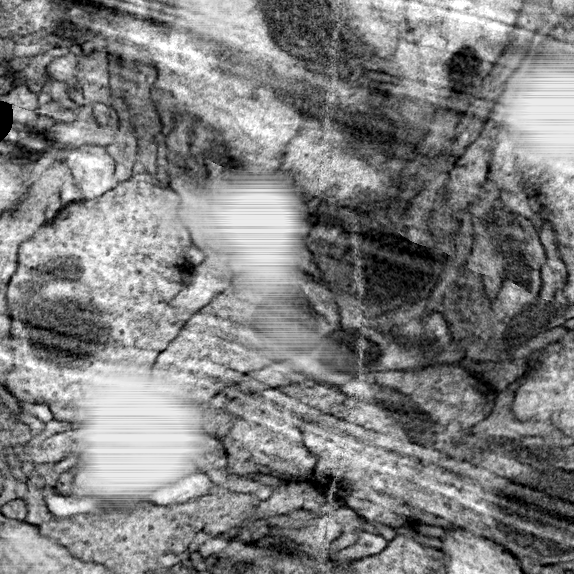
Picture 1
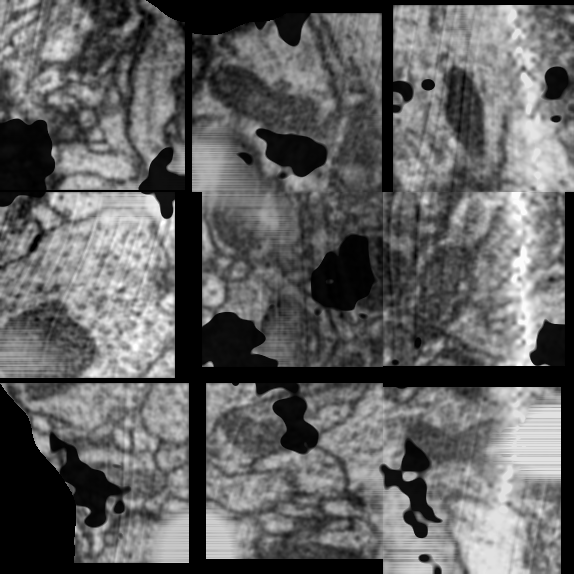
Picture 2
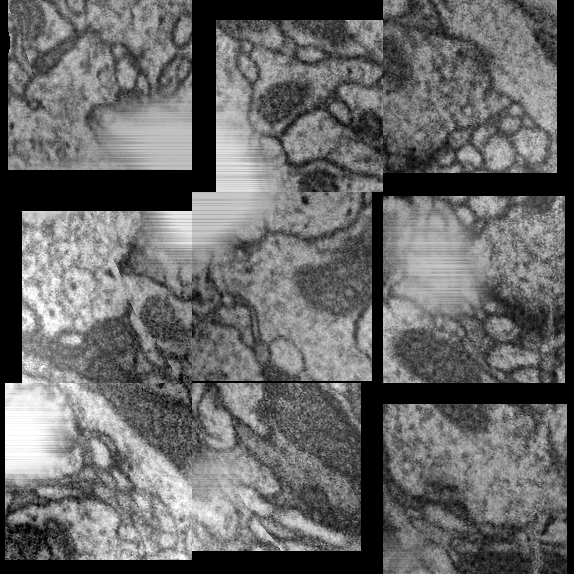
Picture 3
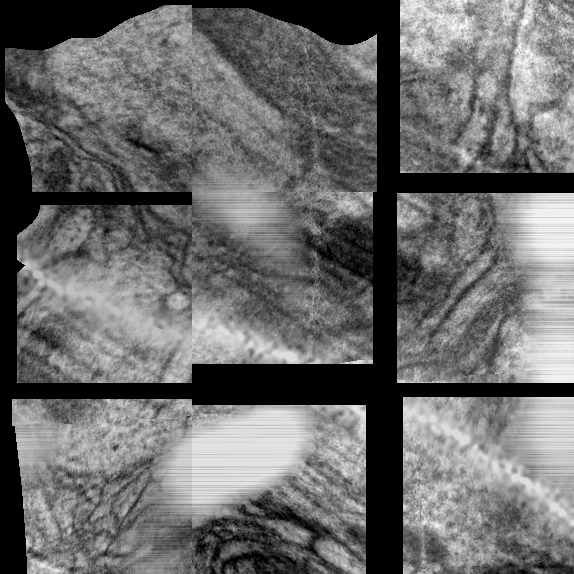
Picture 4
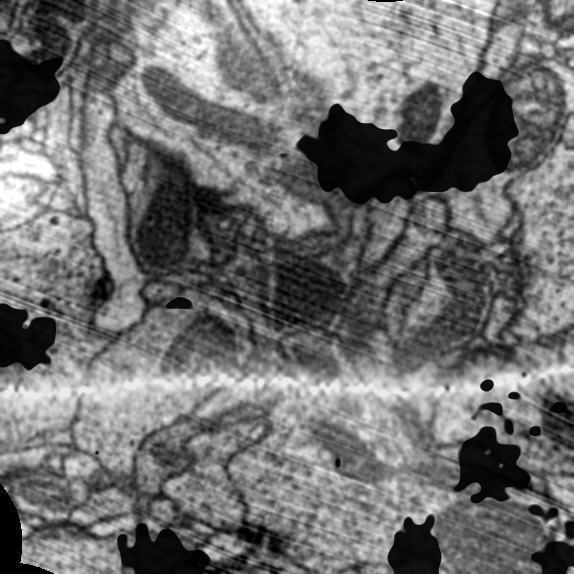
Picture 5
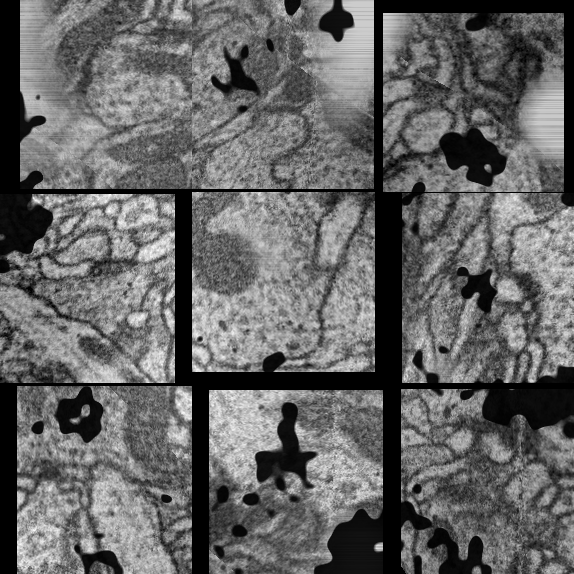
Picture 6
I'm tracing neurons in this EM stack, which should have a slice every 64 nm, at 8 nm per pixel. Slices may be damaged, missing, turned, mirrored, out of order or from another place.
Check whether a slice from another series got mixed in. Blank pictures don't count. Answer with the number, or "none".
3

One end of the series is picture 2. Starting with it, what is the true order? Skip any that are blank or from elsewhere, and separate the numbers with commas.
2, 5, 1, 6, 4

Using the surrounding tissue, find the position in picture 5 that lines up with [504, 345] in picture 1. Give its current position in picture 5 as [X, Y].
[397, 370]

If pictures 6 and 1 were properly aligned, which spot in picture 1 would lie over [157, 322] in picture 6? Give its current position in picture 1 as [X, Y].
[185, 566]

